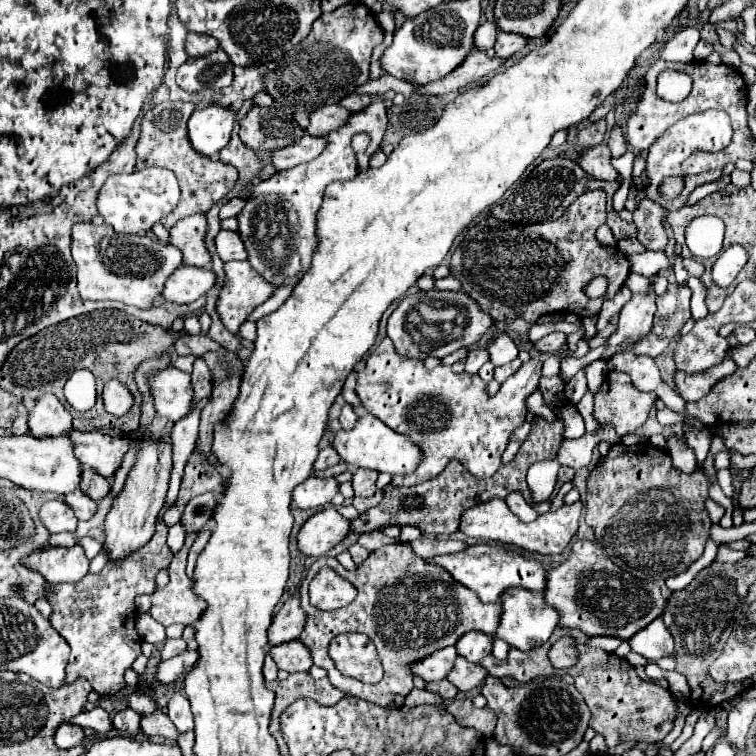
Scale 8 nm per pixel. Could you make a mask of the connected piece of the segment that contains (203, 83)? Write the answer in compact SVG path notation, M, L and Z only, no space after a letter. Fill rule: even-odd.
M221 48L215 54L203 58L189 58L177 70L177 84L187 92L197 92L203 88L221 90L231 82L233 82L233 66Z

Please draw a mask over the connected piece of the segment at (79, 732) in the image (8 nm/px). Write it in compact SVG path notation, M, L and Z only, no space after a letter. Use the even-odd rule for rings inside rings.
M61 724L55 732L55 746L59 748L71 748L77 746L83 740L83 728L73 726L73 724Z

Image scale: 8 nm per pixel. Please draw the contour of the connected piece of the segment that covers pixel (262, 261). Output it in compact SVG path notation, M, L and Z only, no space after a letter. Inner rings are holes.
M373 100L365 110L353 112L347 124L339 126L337 130L331 130L325 136L327 146L317 158L289 170L279 170L251 190L247 204L237 214L239 222L237 232L245 244L249 264L271 286L275 288L295 286L299 278L309 272L311 256L319 246L315 218L317 210L321 208L325 188L331 182L353 180L359 174L355 150L351 148L351 138L359 132L365 132L371 138L367 154L373 154L383 140L385 128L387 128L387 108L383 100Z

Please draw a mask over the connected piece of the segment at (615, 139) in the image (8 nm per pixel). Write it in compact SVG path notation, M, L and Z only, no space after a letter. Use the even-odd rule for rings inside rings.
M613 126L613 130L609 132L609 142L607 146L611 148L611 156L613 158L619 158L627 152L627 140L623 138L623 130L621 126Z

